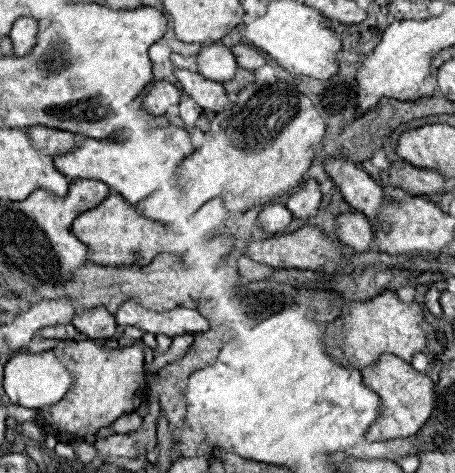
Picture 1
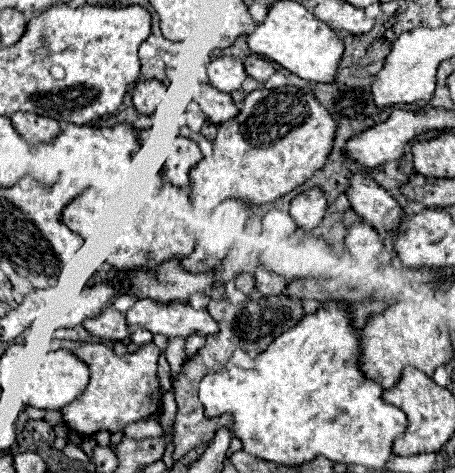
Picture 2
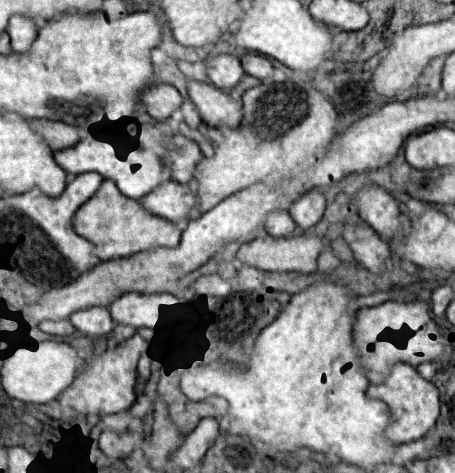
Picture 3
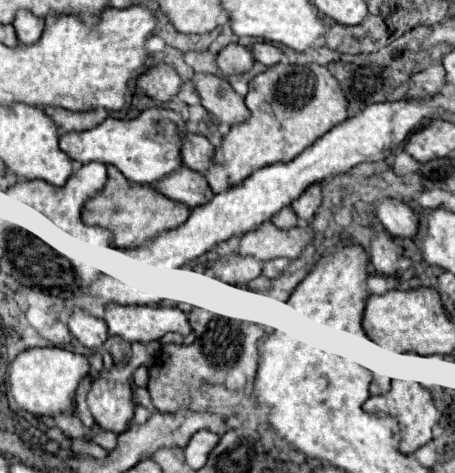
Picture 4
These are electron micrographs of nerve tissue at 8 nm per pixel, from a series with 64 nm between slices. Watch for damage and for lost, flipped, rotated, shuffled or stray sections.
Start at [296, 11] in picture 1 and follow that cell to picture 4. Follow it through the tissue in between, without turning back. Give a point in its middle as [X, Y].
[281, 12]

